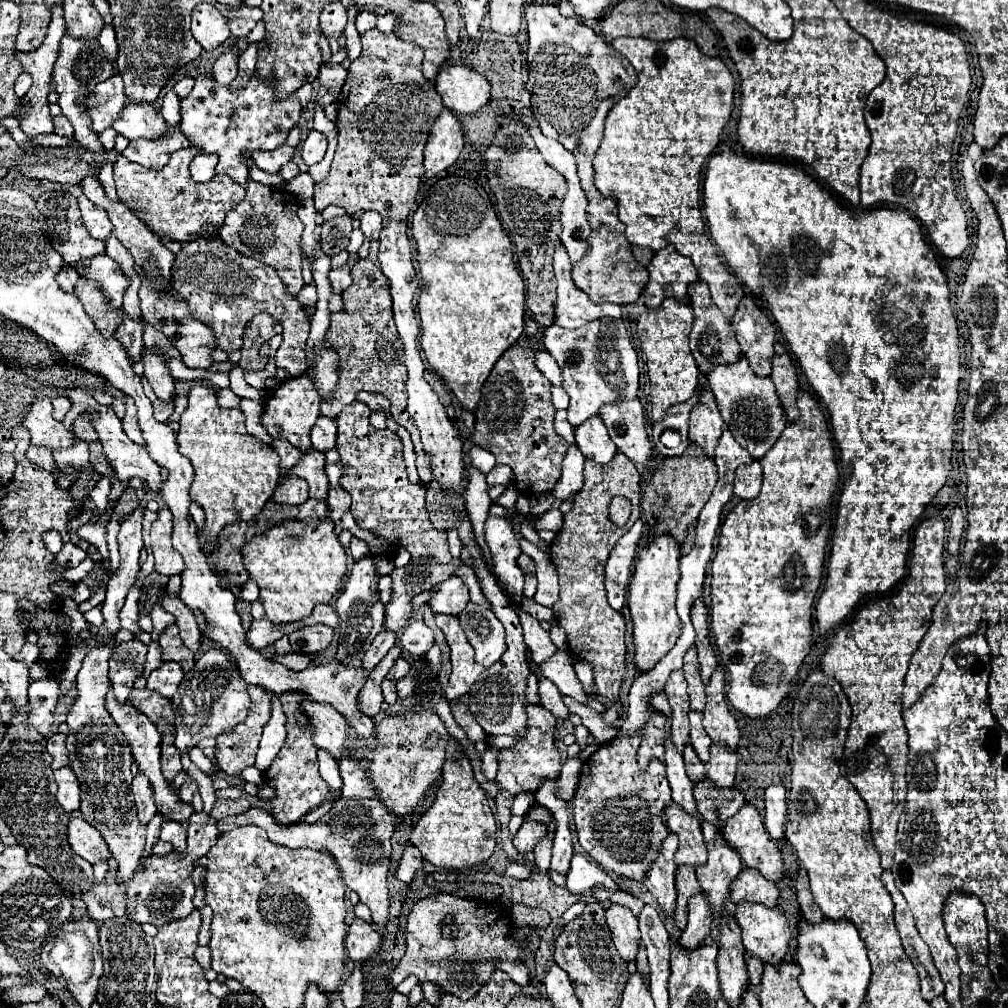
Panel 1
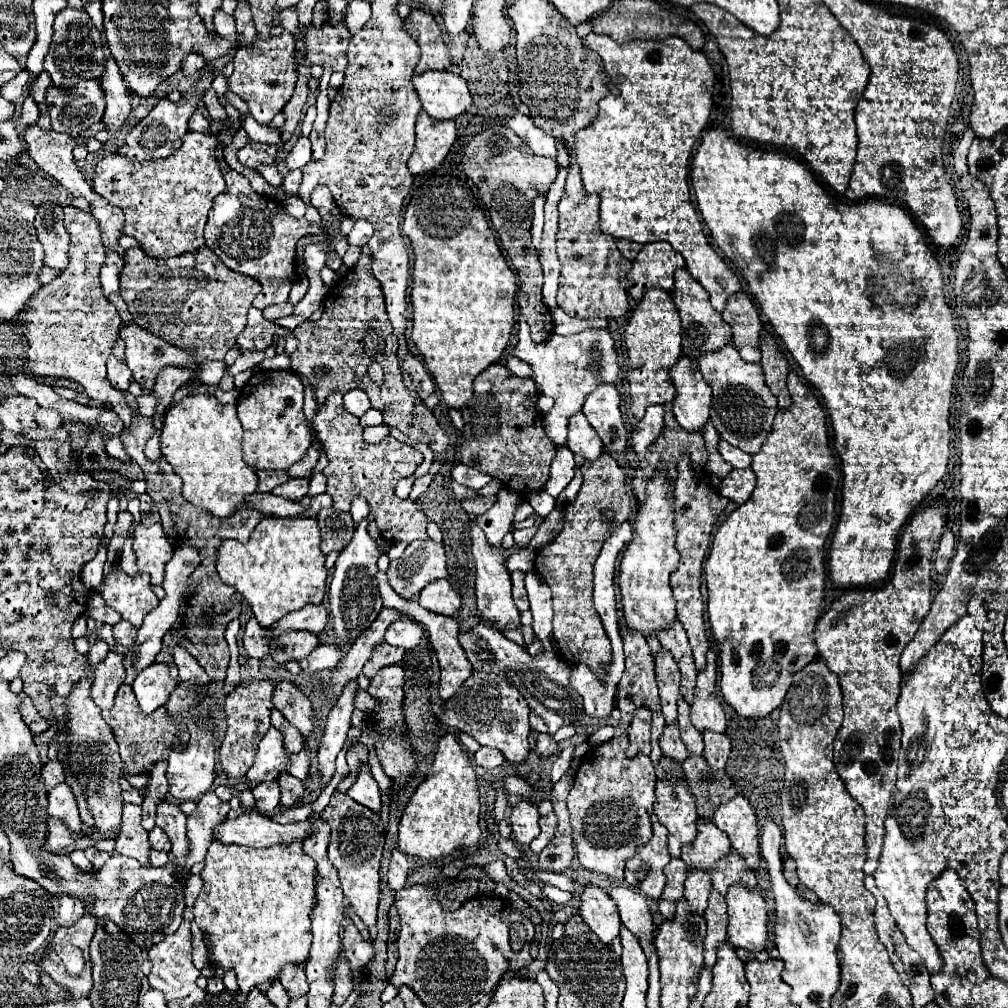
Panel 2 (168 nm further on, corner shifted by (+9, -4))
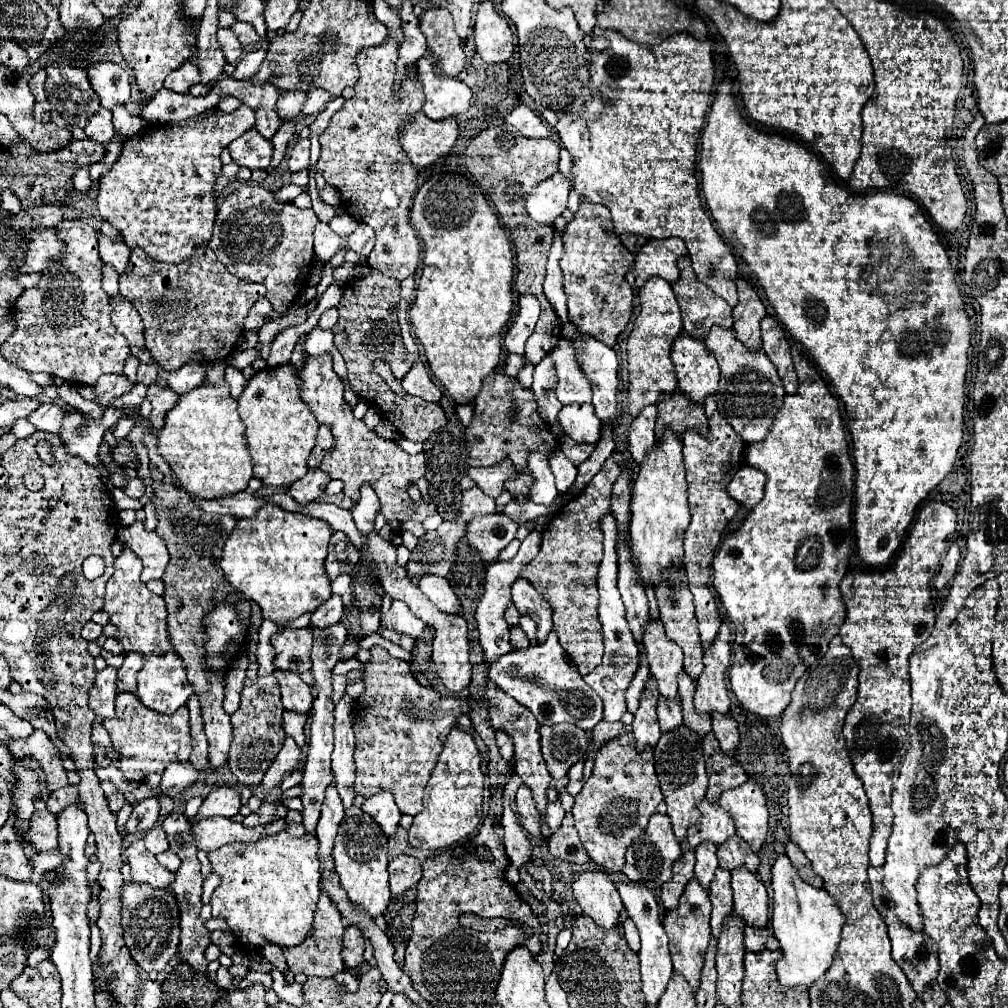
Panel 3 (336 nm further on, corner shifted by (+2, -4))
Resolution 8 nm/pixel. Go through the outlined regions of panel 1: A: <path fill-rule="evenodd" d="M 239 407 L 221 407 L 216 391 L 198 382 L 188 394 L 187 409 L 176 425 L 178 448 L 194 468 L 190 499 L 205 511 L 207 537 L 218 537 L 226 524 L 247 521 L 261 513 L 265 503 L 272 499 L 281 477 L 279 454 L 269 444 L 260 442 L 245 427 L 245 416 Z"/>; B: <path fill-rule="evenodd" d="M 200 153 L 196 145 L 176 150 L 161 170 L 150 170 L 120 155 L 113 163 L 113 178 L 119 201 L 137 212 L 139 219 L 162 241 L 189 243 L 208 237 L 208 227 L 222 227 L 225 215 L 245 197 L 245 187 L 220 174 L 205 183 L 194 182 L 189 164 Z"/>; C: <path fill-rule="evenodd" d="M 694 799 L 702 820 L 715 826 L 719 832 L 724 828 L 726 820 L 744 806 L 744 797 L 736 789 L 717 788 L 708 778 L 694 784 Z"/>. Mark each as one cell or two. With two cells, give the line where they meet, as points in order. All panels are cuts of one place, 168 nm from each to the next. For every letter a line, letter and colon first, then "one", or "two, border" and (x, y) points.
A: one
B: one
C: one

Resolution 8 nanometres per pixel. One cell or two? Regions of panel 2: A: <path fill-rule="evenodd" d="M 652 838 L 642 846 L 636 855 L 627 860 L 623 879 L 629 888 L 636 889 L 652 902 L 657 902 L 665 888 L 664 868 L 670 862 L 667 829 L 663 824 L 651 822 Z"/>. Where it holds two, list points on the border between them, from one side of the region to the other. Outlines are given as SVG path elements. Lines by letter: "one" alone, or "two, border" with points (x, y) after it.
A: one

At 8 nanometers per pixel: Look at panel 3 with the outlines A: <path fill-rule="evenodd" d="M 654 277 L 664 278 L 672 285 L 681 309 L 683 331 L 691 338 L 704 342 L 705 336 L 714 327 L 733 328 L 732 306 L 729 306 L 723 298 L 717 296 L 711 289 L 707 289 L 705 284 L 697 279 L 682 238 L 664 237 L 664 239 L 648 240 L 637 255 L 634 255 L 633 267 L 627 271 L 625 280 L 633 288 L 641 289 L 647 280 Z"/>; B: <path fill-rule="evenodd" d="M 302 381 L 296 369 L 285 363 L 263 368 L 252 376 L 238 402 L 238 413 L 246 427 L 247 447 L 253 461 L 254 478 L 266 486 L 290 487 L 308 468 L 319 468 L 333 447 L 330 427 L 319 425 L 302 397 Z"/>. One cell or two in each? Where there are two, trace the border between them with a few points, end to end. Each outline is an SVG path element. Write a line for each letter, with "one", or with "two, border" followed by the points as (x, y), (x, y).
A: two, border (687, 256), (685, 255), (677, 260), (679, 276), (672, 285)
B: two, border (320, 425), (315, 436), (314, 445), (307, 458), (306, 463), (308, 467)

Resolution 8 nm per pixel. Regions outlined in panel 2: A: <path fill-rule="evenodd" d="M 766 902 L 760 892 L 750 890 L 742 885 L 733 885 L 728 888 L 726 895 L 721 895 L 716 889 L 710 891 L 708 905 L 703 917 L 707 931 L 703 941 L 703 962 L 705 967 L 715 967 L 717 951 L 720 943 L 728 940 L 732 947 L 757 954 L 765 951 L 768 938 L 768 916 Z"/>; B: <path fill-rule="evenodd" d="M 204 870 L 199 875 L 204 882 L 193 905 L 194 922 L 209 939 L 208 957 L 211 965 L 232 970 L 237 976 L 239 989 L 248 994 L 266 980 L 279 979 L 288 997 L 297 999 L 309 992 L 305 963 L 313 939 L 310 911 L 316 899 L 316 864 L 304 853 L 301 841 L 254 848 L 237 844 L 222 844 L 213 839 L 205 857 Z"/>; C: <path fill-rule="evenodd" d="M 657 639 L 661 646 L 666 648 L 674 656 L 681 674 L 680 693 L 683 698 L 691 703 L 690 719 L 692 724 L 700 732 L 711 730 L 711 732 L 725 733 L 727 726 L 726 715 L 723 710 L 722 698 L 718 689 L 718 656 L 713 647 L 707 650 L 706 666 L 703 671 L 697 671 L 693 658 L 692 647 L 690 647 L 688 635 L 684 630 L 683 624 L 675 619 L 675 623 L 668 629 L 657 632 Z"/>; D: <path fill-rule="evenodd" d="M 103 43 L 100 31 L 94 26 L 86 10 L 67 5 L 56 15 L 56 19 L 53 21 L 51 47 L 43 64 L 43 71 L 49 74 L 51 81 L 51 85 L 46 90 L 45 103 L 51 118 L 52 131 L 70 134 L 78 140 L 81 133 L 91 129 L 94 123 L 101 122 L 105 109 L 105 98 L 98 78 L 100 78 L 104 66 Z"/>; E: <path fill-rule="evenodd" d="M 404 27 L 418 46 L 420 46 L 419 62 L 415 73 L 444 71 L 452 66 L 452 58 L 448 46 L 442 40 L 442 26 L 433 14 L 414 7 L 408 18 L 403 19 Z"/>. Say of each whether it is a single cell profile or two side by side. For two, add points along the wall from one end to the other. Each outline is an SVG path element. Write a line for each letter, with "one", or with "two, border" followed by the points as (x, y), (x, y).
A: two, border (725, 895), (727, 917), (727, 939)
B: two, border (303, 966), (294, 963), (285, 964), (278, 971), (279, 978)
C: two, border (697, 671), (694, 687), (691, 702)
D: two, border (97, 81), (86, 78), (80, 79), (73, 85), (51, 84)
E: one

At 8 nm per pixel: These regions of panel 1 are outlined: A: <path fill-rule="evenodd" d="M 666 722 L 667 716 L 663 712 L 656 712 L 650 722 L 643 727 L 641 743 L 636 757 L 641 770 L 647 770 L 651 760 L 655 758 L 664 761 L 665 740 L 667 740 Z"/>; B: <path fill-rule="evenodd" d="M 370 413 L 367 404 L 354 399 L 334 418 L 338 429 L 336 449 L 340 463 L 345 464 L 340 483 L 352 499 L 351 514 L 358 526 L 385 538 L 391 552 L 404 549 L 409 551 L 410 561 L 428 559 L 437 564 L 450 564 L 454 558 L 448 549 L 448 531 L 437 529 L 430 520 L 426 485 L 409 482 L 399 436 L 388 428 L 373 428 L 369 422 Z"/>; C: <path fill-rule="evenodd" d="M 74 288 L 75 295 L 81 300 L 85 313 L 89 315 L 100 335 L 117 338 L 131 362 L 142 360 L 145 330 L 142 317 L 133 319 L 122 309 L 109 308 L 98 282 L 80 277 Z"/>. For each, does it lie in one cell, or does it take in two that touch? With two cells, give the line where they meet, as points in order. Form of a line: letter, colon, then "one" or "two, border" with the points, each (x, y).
A: one
B: one
C: two, border (122, 311), (121, 321), (114, 331), (114, 336)

